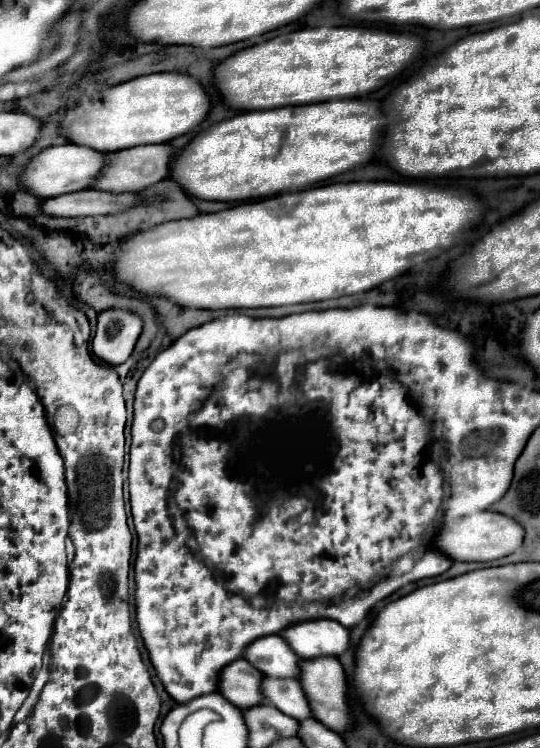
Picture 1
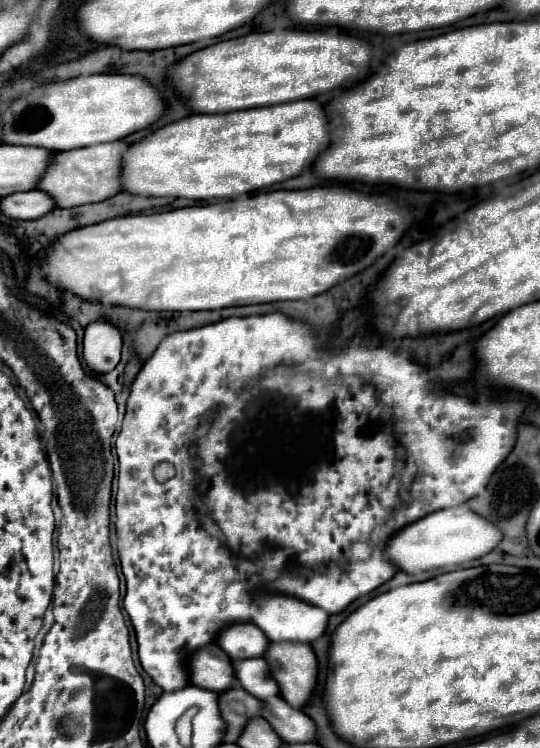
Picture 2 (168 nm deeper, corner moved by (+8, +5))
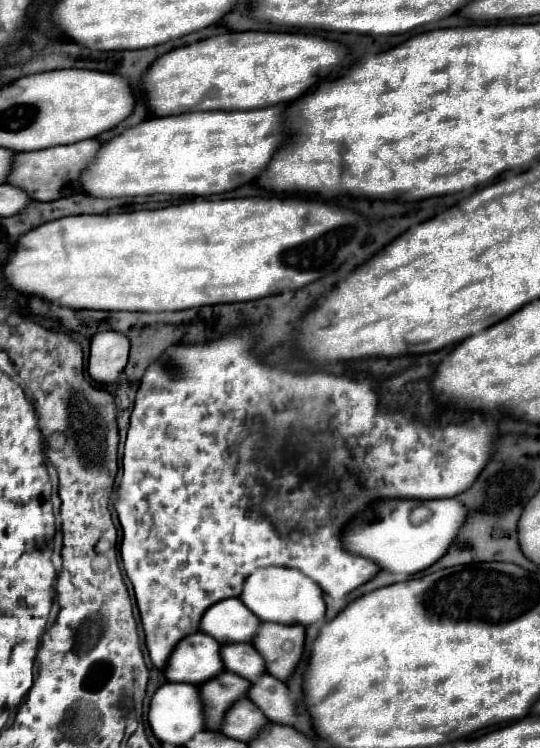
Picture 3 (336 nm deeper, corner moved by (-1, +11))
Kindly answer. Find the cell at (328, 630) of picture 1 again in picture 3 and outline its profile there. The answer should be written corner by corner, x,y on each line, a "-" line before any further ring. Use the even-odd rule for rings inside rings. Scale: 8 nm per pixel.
268,566
256,570
246,582
240,594
240,600
262,620
262,622
276,622
276,624
302,624
310,626
324,620
326,602
320,586
292,568

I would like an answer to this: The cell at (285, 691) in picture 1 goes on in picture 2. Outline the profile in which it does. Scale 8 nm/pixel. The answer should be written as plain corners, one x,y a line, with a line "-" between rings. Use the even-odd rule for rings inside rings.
247,658
247,660
237,660
233,662
235,668
235,680
241,684
249,694
255,698
271,698
277,696
277,682
269,678
269,668
265,666
263,658

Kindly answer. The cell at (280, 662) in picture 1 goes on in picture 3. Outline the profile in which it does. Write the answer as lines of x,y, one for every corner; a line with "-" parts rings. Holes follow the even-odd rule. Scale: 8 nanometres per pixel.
226,598
210,606
202,618
200,630
214,636
220,644
252,642
258,632
260,620
254,616
240,598
-
230,634
230,636
222,636

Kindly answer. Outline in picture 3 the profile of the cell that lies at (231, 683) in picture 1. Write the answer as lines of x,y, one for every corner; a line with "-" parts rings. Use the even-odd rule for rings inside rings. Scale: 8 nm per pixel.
204,632
190,634
178,642
164,670
170,682
190,682
196,686
216,678
220,672
224,672
220,644

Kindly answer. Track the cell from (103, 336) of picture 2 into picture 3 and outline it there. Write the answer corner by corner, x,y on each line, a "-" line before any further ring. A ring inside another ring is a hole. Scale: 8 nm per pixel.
106,330
98,332
92,338
88,374
96,382
112,382
120,376
128,362
130,340
122,332

